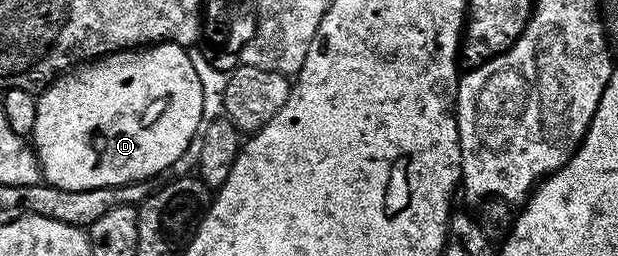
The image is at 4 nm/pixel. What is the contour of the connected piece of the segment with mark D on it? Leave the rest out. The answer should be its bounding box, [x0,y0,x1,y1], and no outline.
[33,43,207,190]

